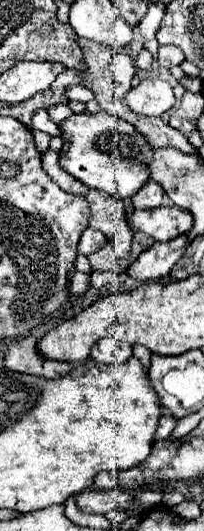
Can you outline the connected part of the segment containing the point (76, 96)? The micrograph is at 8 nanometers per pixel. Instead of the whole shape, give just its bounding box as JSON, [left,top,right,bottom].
[66,85,94,103]

